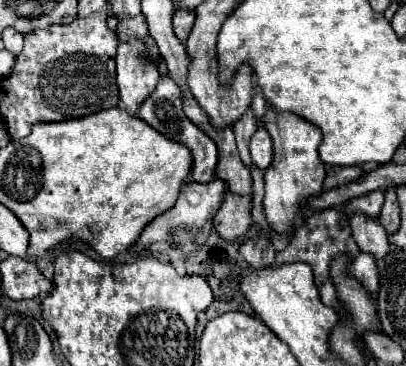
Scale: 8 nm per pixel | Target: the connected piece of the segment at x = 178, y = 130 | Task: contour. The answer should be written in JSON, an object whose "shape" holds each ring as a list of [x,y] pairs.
{"shape":[[[163,74],[159,78],[159,84],[153,90],[153,94],[141,102],[141,106],[137,110],[137,116],[141,120],[145,120],[149,126],[153,126],[157,132],[161,132],[165,138],[181,142],[181,144],[185,144],[191,150],[191,154],[193,154],[193,174],[191,174],[191,178],[195,182],[211,182],[211,180],[215,180],[215,176],[217,176],[215,174],[215,168],[217,168],[217,146],[203,130],[199,130],[195,124],[191,124],[189,118],[183,114],[181,90],[179,90],[179,86],[173,82],[173,78],[169,74]]]}

